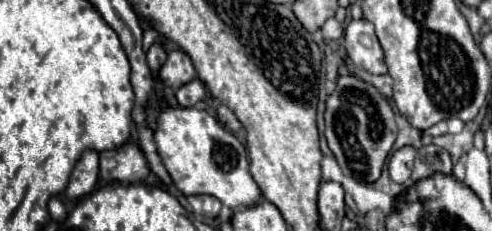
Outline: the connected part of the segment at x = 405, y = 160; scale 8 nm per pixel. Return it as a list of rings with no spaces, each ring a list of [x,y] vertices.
[[[402,146],[390,156],[388,170],[390,170],[390,178],[396,184],[406,184],[410,180],[414,170],[414,156],[416,156],[416,150],[412,146]]]

